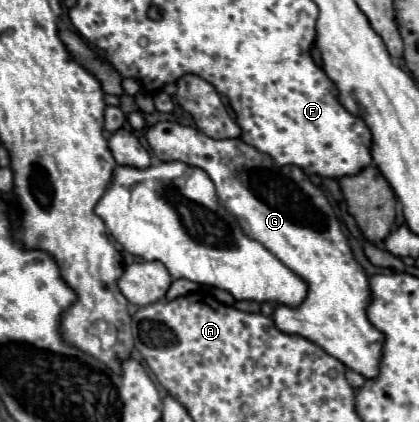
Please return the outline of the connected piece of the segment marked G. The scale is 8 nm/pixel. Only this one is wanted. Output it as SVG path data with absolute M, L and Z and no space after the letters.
M157 122L147 130L147 142L153 150L153 154L163 160L181 160L189 166L197 166L207 172L207 176L213 180L217 190L217 200L225 206L225 210L239 222L243 232L261 242L271 254L275 254L291 272L295 272L299 278L307 282L307 296L305 300L291 308L287 304L275 304L273 310L273 322L281 332L287 334L299 334L317 346L321 346L325 352L341 360L347 368L359 372L365 378L375 378L379 372L379 358L381 358L381 346L383 346L383 334L371 326L367 320L365 308L371 300L369 294L369 282L363 272L363 268L357 264L357 260L351 254L351 248L347 244L347 238L343 236L339 222L335 218L335 212L325 198L325 194L309 182L309 178L303 174L297 166L283 166L275 168L271 158L253 146L247 146L239 138L235 140L213 140L191 126L181 126L177 122Z

